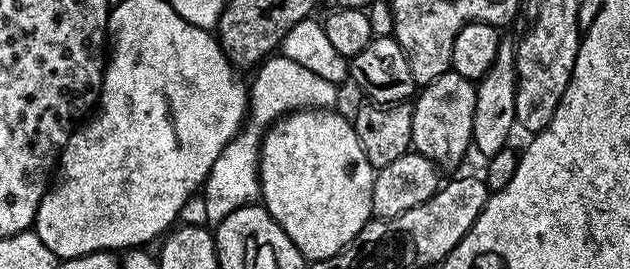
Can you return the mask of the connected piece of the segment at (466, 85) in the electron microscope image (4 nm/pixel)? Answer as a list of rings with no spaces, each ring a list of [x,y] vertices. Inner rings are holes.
[[[453,71],[440,75],[431,85],[425,86],[417,94],[412,108],[413,152],[427,157],[439,170],[454,169],[462,161],[466,152],[471,152],[472,115],[476,115],[475,82],[464,79],[464,75]]]

